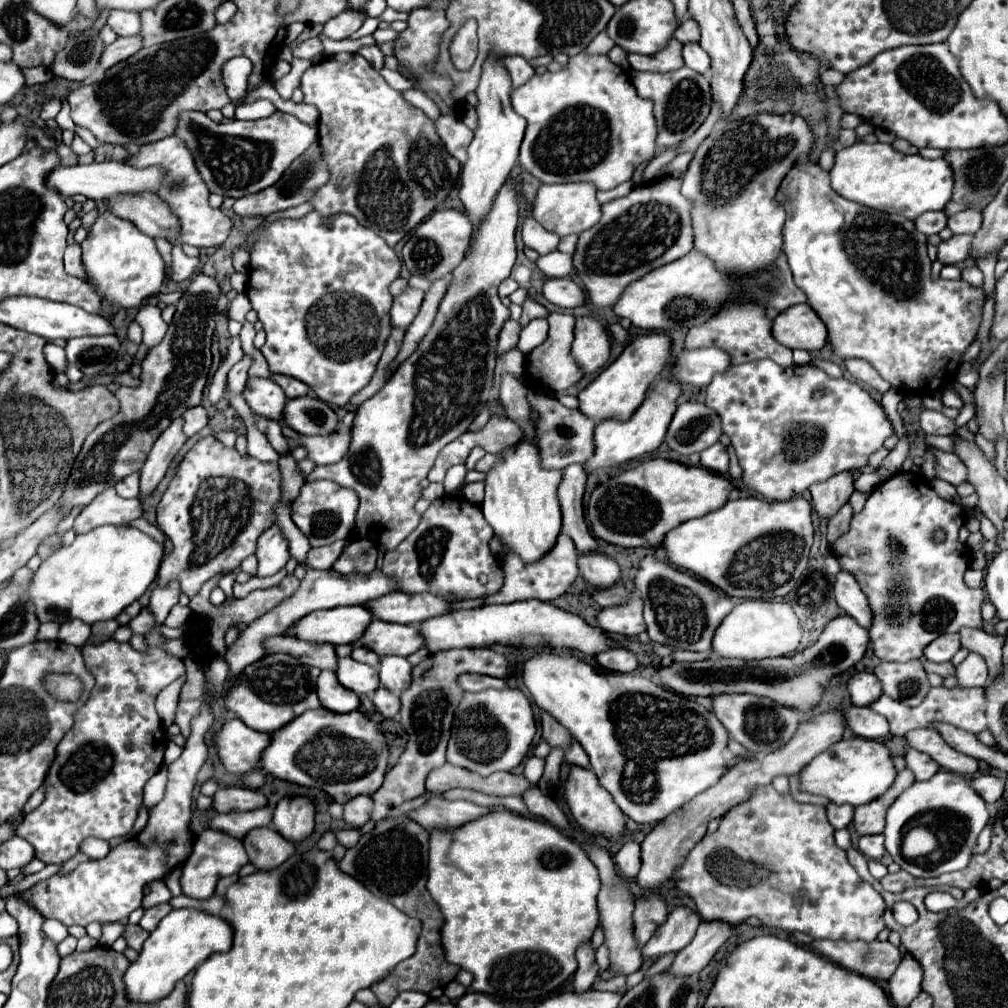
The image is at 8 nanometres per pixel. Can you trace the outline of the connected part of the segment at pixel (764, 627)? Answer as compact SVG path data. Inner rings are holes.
M742 600L720 622L712 638L712 650L716 656L736 656L744 660L760 660L770 656L786 656L800 644L802 626L796 620L790 604L768 600Z

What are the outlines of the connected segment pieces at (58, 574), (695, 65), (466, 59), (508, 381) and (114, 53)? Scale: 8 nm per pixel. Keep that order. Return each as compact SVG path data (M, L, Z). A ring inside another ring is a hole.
M100 526L86 534L76 536L76 540L70 546L64 546L56 550L52 556L48 556L34 572L32 582L28 584L28 596L36 608L38 622L62 624L70 618L78 618L86 624L94 624L100 620L116 618L126 606L136 602L146 592L146 588L154 582L162 556L164 556L164 548L154 538L150 538L148 534L132 526L130 528Z
M696 42L684 44L682 56L684 56L684 62L686 62L688 68L692 68L692 70L696 70L700 74L708 72L708 68L710 68L710 56L700 48L700 44L696 44Z
M468 20L458 34L452 40L450 46L450 54L452 54L452 62L456 64L456 68L460 70L468 70L478 54L478 38L476 38L476 20Z
M514 374L500 376L500 398L508 410L508 416L524 430L524 436L534 438L534 424L528 422L530 406L526 400L526 386Z
M132 36L132 38L118 38L116 42L112 42L110 46L104 48L98 68L104 72L112 66L116 66L120 60L126 60L128 56L132 56L134 52L138 52L142 48L142 38L140 36Z

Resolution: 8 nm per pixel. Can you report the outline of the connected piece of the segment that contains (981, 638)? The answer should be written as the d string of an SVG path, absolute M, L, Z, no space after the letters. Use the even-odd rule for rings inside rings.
M960 628L960 638L962 646L980 654L988 666L988 674L992 678L1000 676L1000 664L1002 664L1002 646L1004 646L1004 636L992 636L986 634L980 628Z

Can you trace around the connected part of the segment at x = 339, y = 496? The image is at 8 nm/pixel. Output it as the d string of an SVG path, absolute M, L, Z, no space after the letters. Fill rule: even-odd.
M316 480L306 482L302 486L300 496L292 504L292 520L308 536L310 546L316 548L350 536L354 530L356 510L358 510L356 492L352 492L350 488L342 488L330 480Z

